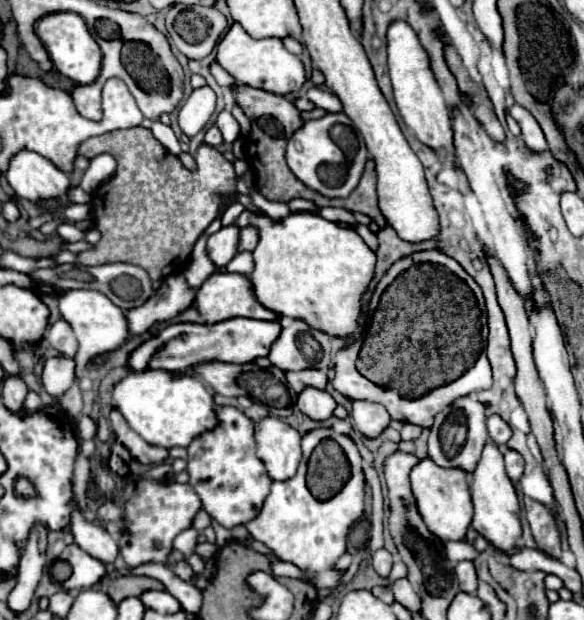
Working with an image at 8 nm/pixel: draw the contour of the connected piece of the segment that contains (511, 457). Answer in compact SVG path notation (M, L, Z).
M507 449L505 451L505 467L507 467L507 475L511 477L511 481L517 483L521 479L521 475L523 475L525 461L515 449Z

